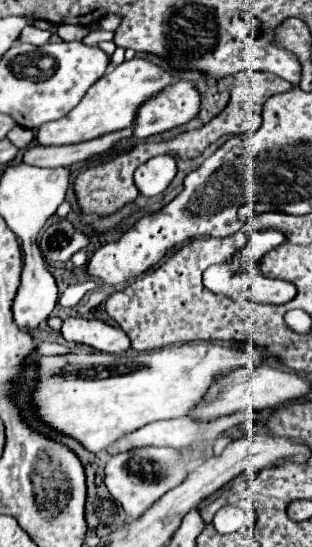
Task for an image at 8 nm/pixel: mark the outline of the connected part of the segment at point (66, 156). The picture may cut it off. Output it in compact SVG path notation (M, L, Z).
M124 128L112 134L104 134L100 138L88 140L88 142L78 142L78 144L70 144L70 146L36 146L24 152L24 162L32 164L32 166L48 166L48 168L56 168L56 166L72 166L76 162L84 162L92 156L104 154L110 148L114 148L120 140L130 138L134 132L134 128Z

